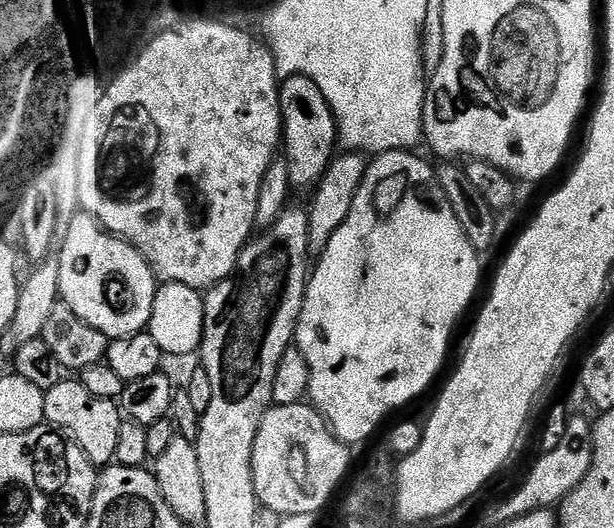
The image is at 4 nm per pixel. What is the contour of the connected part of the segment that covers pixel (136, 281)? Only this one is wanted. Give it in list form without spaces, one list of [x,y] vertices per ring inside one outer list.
[[[78,213],[70,222],[69,227],[64,228],[63,237],[65,240],[60,240],[59,249],[59,291],[60,298],[73,310],[75,317],[83,317],[83,321],[87,321],[87,325],[91,325],[95,329],[99,329],[99,333],[103,333],[110,341],[115,339],[122,339],[123,337],[131,337],[132,335],[142,334],[148,328],[151,321],[151,309],[155,305],[155,297],[157,296],[157,288],[159,281],[153,276],[152,269],[147,265],[147,261],[140,255],[139,252],[133,247],[133,244],[116,236],[110,235],[96,219],[91,218],[90,215]]]

